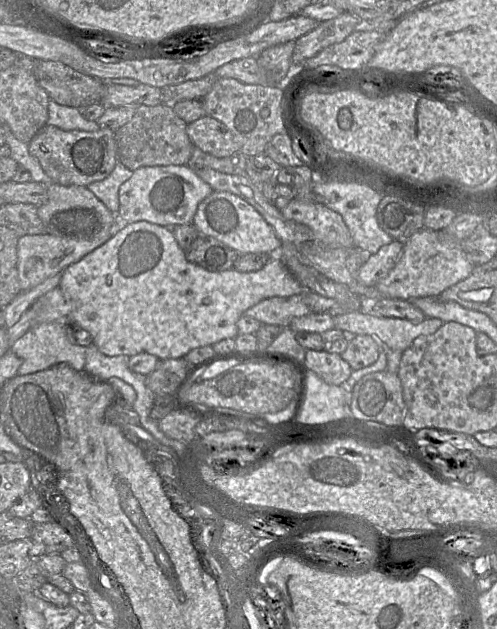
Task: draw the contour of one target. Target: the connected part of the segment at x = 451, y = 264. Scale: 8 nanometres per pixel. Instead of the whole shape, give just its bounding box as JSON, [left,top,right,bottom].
[375,228,474,300]

